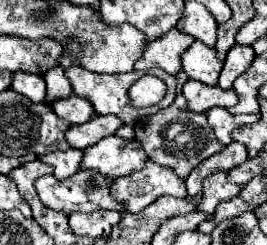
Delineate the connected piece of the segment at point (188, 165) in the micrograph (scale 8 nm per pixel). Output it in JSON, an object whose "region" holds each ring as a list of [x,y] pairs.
{"region":[[[177,94],[173,104],[153,116],[145,116],[135,126],[135,140],[143,146],[149,160],[153,160],[159,166],[171,168],[177,172],[177,176],[187,178],[189,172],[203,162],[205,158],[217,154],[223,146],[213,136],[213,128],[207,122],[205,114],[195,114],[187,108],[185,96]]]}

